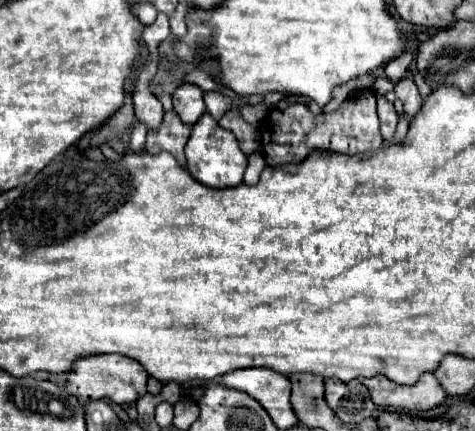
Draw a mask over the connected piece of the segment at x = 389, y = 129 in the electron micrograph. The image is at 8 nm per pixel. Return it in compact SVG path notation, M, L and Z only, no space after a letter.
M376 96L378 98L378 118L380 118L380 132L384 136L384 140L390 140L396 132L396 124L398 124L398 114L394 110L394 104L390 100L386 100L384 96Z

